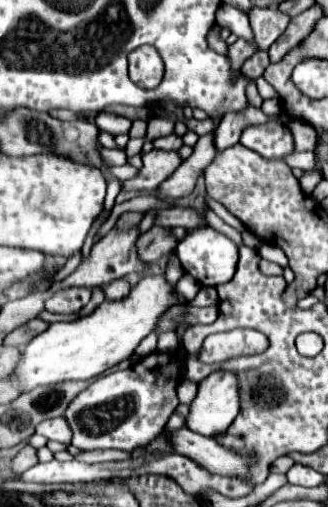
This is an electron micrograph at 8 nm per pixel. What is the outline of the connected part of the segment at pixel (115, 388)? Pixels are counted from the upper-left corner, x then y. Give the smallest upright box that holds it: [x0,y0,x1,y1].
[65,351,183,451]

